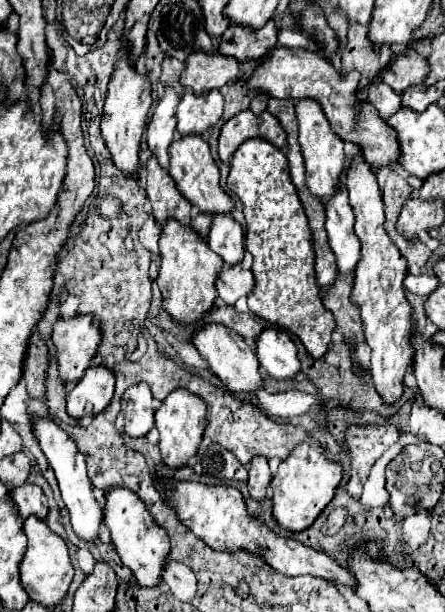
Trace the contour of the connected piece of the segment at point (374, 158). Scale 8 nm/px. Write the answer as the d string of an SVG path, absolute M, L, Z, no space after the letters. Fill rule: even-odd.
M276 47L270 57L256 69L252 79L248 81L250 87L262 89L272 97L280 99L318 99L322 103L322 111L326 113L332 131L340 139L348 139L358 145L364 159L370 165L386 167L390 161L398 161L400 157L400 145L396 139L396 131L380 119L378 111L368 103L368 99L360 99L358 95L358 83L360 73L340 73L336 71L318 51L306 51L306 49L286 49Z

